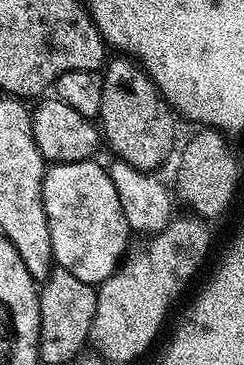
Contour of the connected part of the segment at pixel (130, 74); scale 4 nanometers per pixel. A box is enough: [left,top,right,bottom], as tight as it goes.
[99,58,177,173]

